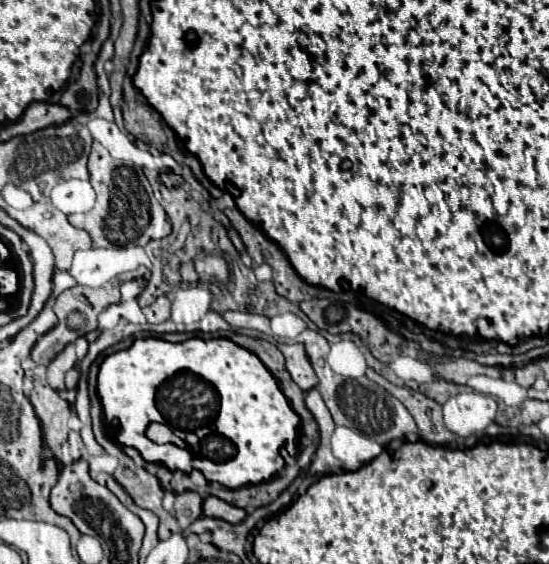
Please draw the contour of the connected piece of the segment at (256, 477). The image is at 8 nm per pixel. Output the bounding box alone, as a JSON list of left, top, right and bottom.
[97,339,299,489]

